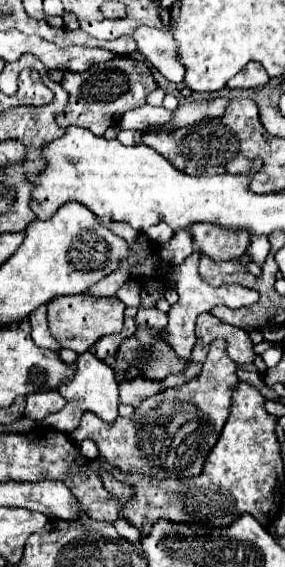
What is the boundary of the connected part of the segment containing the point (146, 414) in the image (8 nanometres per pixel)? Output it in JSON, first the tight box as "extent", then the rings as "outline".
{"extent":[71,339,237,479],"outline":[[[217,339],[211,343],[203,371],[197,379],[173,389],[165,389],[163,393],[143,401],[143,405],[135,409],[131,417],[117,417],[115,423],[105,423],[95,415],[85,413],[79,429],[71,433],[71,439],[75,443],[87,437],[93,439],[99,445],[99,453],[109,463],[117,465],[123,473],[143,473],[161,479],[201,475],[207,453],[217,443],[219,433],[227,421],[231,395],[237,383],[237,365],[227,355],[227,343]]]}

